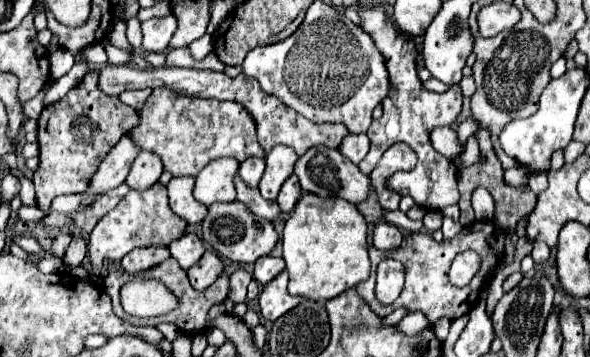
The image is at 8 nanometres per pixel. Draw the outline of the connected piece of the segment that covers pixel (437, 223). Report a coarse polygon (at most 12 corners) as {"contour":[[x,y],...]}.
{"contour":[[426,212],[428,232],[440,230],[442,212]]}

